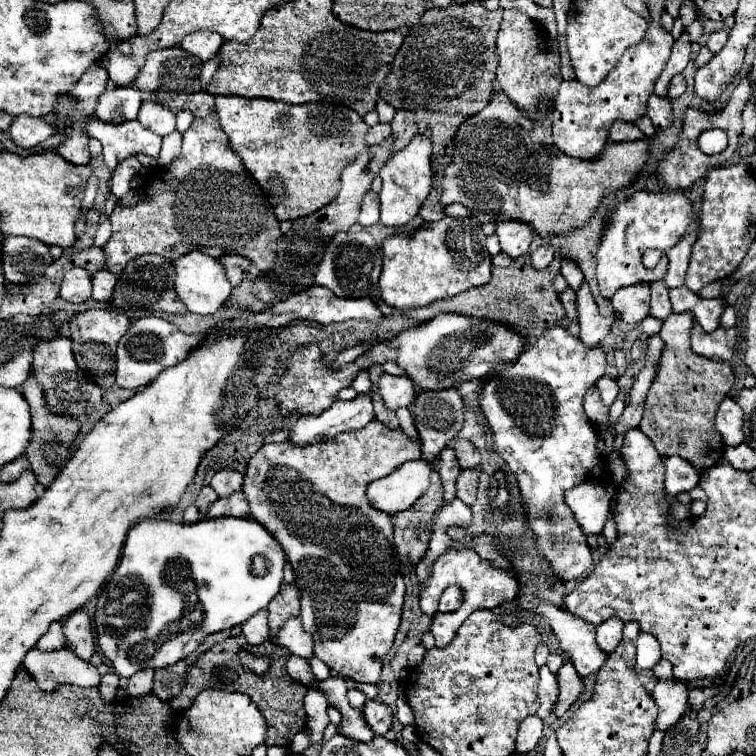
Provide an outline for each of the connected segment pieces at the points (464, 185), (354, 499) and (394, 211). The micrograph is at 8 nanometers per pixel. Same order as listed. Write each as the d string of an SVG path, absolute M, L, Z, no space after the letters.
M498 91L492 95L490 103L476 113L474 117L466 117L466 121L458 127L454 137L454 157L444 171L442 181L442 197L440 203L462 203L480 223L496 223L506 219L520 219L532 225L542 237L560 235L572 227L586 225L592 211L600 203L602 195L608 191L616 191L628 187L634 181L634 175L642 169L646 161L648 141L608 141L598 157L594 159L576 159L558 151L552 141L552 101L544 101L538 105L540 119L530 119L524 115L518 105L510 103L506 93Z
M372 419L364 429L356 429L356 431L344 431L338 433L332 439L314 443L314 445L294 445L292 441L284 441L284 443L266 443L262 445L248 461L246 465L246 475L244 475L244 483L242 483L242 491L246 495L246 501L250 505L250 517L256 519L258 523L266 525L266 529L270 529L270 533L274 533L274 537L278 539L278 543L286 549L288 561L294 569L296 575L296 587L300 589L300 603L302 603L302 627L314 637L314 655L318 659L322 659L332 671L336 671L340 677L346 679L354 679L354 681L362 681L362 683L378 683L380 679L380 671L382 671L382 661L384 655L390 651L394 635L398 631L400 625L400 615L402 615L402 605L404 605L404 581L402 581L402 565L398 561L398 553L396 553L396 545L392 539L392 517L380 509L374 509L368 499L366 499L366 489L374 479L380 479L388 473L392 473L392 469L396 469L398 465L402 465L406 459L416 459L416 455L420 455L420 443L408 439L408 435L404 435L400 429L388 429L382 421Z
M430 131L416 133L412 141L392 153L392 157L386 161L386 165L380 169L382 177L382 191L380 191L380 221L388 227L400 227L408 223L424 203L424 199L430 193L430 183L432 183L432 141L430 141Z

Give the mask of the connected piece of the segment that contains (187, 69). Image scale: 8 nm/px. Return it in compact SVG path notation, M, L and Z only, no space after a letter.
M182 47L154 51L154 53L148 53L146 63L136 77L136 87L152 101L158 101L172 109L182 109L184 103L188 103L188 93L194 93L196 89L200 89L200 81L198 81L200 67L202 63L196 57L190 57L190 53L186 53Z

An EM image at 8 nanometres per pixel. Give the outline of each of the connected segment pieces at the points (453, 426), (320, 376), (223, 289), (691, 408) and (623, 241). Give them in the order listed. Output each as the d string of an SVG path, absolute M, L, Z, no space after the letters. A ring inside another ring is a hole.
M454 389L444 391L418 391L414 403L410 405L410 411L414 415L414 425L422 441L422 457L426 461L434 461L438 453L456 437L456 433L462 429L464 411L462 411L462 397Z
M376 343L374 349L366 351L362 357L358 357L354 363L338 369L336 373L328 369L326 363L322 363L322 357L320 357L320 351L318 351L318 345L308 345L304 349L298 349L290 361L288 361L288 371L284 373L280 385L278 385L278 391L274 395L274 399L278 401L280 405L280 413L282 415L292 415L292 413L320 413L322 409L328 409L338 391L342 387L348 387L352 383L352 379L356 377L356 373L360 369L368 369L370 365L374 363L384 363L384 361L394 361L398 357L398 349L386 345L386 343ZM314 391L314 395L312 395Z
M200 251L186 253L174 261L174 269L176 269L176 283L174 283L176 293L182 299L182 303L188 307L188 311L192 311L192 313L198 313L198 315L216 313L220 309L220 305L232 293L232 285L224 275L222 265L206 253L200 253Z
M672 313L664 319L660 337L664 341L660 369L644 403L640 431L654 441L662 457L678 455L686 459L698 473L714 467L724 457L724 443L714 425L714 415L730 387L734 373L728 361L712 361L690 349L692 313Z
M636 191L628 199L616 203L608 209L602 221L602 237L596 251L596 279L600 283L602 297L610 299L616 293L616 287L628 287L634 283L652 283L664 279L668 269L666 251L678 243L688 225L694 221L694 211L690 201L678 191L646 193ZM646 249L662 251L662 259L654 269L642 265L642 255Z

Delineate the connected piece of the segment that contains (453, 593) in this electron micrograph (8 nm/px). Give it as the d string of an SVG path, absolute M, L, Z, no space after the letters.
M448 587L442 597L440 597L440 607L438 611L442 613L450 613L450 611L456 611L458 607L462 605L462 593L458 587Z

